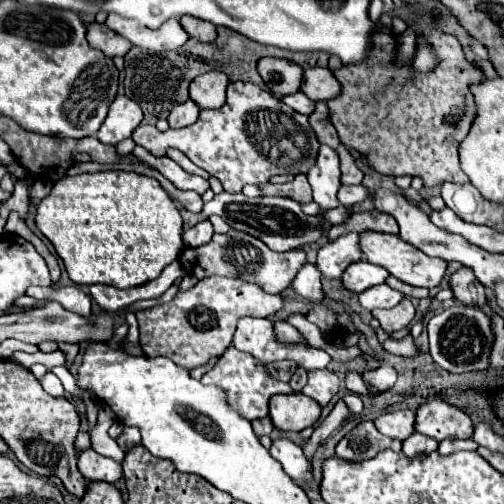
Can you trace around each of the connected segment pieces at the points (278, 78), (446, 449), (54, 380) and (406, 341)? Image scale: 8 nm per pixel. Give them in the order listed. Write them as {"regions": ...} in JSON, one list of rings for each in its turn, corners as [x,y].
{"regions":[[[[264,57],[258,61],[258,73],[264,79],[266,87],[276,95],[284,97],[290,93],[296,93],[302,83],[302,67],[288,59],[274,59],[274,57]]],[[[444,439],[438,445],[438,453],[440,455],[452,455],[452,453],[458,453],[458,451],[474,451],[476,447],[478,447],[478,443],[474,443],[474,439],[466,439],[466,441]]],[[[42,377],[40,383],[42,383],[42,387],[46,389],[46,393],[50,393],[50,395],[54,395],[54,397],[66,395],[66,391],[64,391],[64,387],[62,387],[62,383],[60,383],[58,377]]],[[[406,335],[400,341],[386,339],[384,349],[390,351],[392,355],[400,355],[400,357],[416,357],[416,355],[420,355],[420,347],[414,343],[414,337],[412,335]]]]}

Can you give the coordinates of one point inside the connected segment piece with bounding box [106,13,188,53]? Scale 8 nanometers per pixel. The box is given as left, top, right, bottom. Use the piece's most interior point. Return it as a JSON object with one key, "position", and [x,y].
{"position":[170,36]}

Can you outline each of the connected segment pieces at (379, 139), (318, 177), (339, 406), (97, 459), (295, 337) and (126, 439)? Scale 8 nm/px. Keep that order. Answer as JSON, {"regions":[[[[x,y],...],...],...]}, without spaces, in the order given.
{"regions":[[[[376,27],[374,37],[372,37],[372,51],[370,55],[358,63],[358,65],[344,65],[334,73],[338,83],[342,85],[342,91],[338,97],[326,101],[330,109],[330,121],[336,127],[340,141],[358,153],[366,157],[368,165],[376,169],[382,175],[390,177],[400,177],[400,175],[410,175],[410,177],[420,177],[424,181],[424,187],[436,187],[446,181],[450,183],[468,183],[468,177],[460,169],[458,163],[458,147],[468,135],[474,119],[476,119],[476,101],[470,91],[470,85],[482,83],[484,71],[470,63],[464,57],[462,45],[454,35],[446,35],[440,29],[430,29],[426,31],[428,41],[432,41],[438,57],[440,57],[440,67],[434,69],[428,75],[416,75],[416,77],[406,77],[402,73],[394,83],[392,83],[392,69],[396,63],[396,39],[392,31],[384,27]]],[[[320,145],[316,163],[308,171],[308,183],[312,185],[314,201],[322,207],[320,213],[326,209],[338,207],[338,187],[340,187],[340,169],[338,169],[338,155],[328,145]]],[[[340,399],[336,405],[334,405],[334,409],[332,409],[332,413],[316,427],[316,431],[312,433],[312,437],[308,439],[308,443],[304,445],[304,453],[312,459],[312,455],[314,455],[314,451],[316,451],[316,447],[324,441],[324,439],[328,439],[344,421],[348,421],[350,419],[350,409],[348,409],[348,405]]],[[[86,449],[80,453],[78,469],[88,481],[114,483],[122,477],[122,467],[116,461],[112,461],[110,457],[96,453],[94,449]]],[[[274,321],[274,333],[276,333],[276,339],[284,345],[296,345],[296,343],[306,345],[304,335],[286,321]]],[[[124,427],[124,431],[116,439],[116,443],[120,445],[122,451],[130,451],[134,445],[140,443],[140,431],[136,427]]]]}

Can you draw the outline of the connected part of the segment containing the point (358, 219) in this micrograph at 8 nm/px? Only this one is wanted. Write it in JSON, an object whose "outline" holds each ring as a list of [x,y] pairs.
{"outline":[[[358,211],[346,223],[332,227],[328,231],[328,241],[334,241],[334,239],[338,239],[340,235],[346,235],[346,233],[360,233],[364,229],[396,235],[398,223],[392,215],[386,215],[386,213],[380,213],[380,211]]]}

